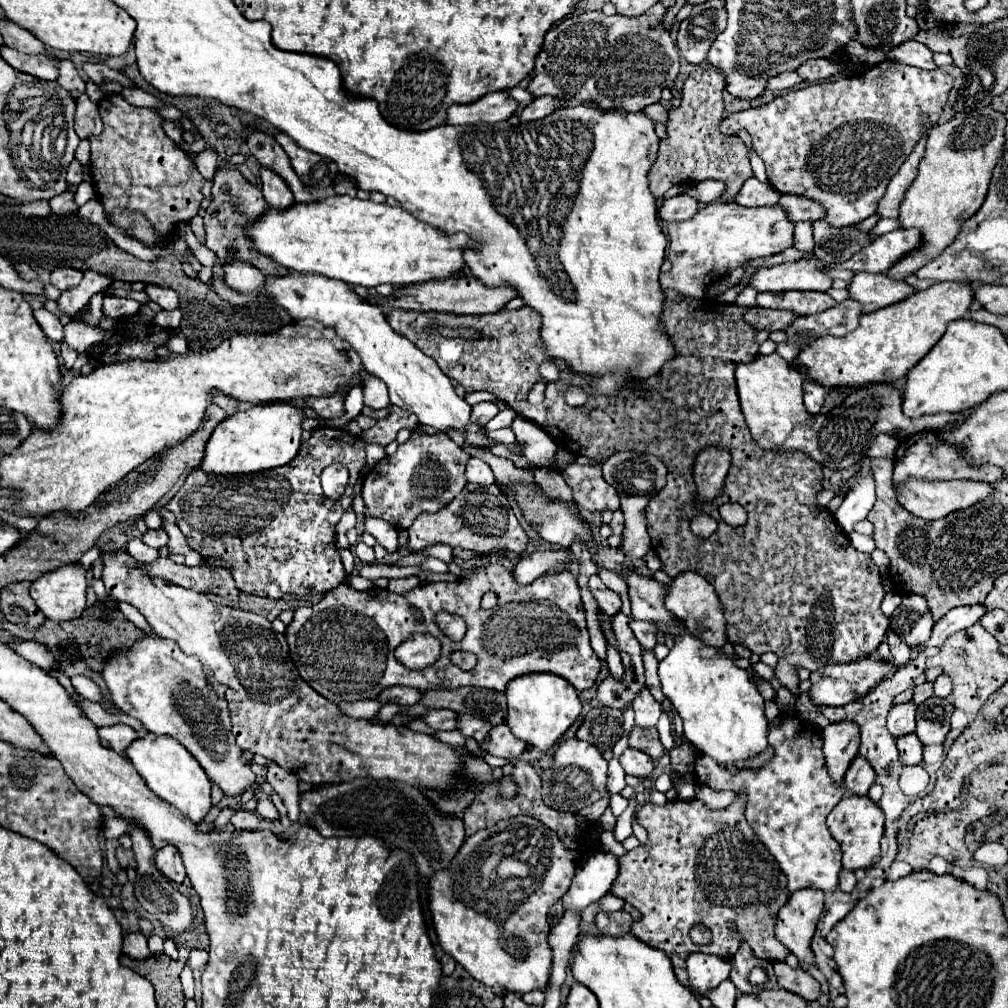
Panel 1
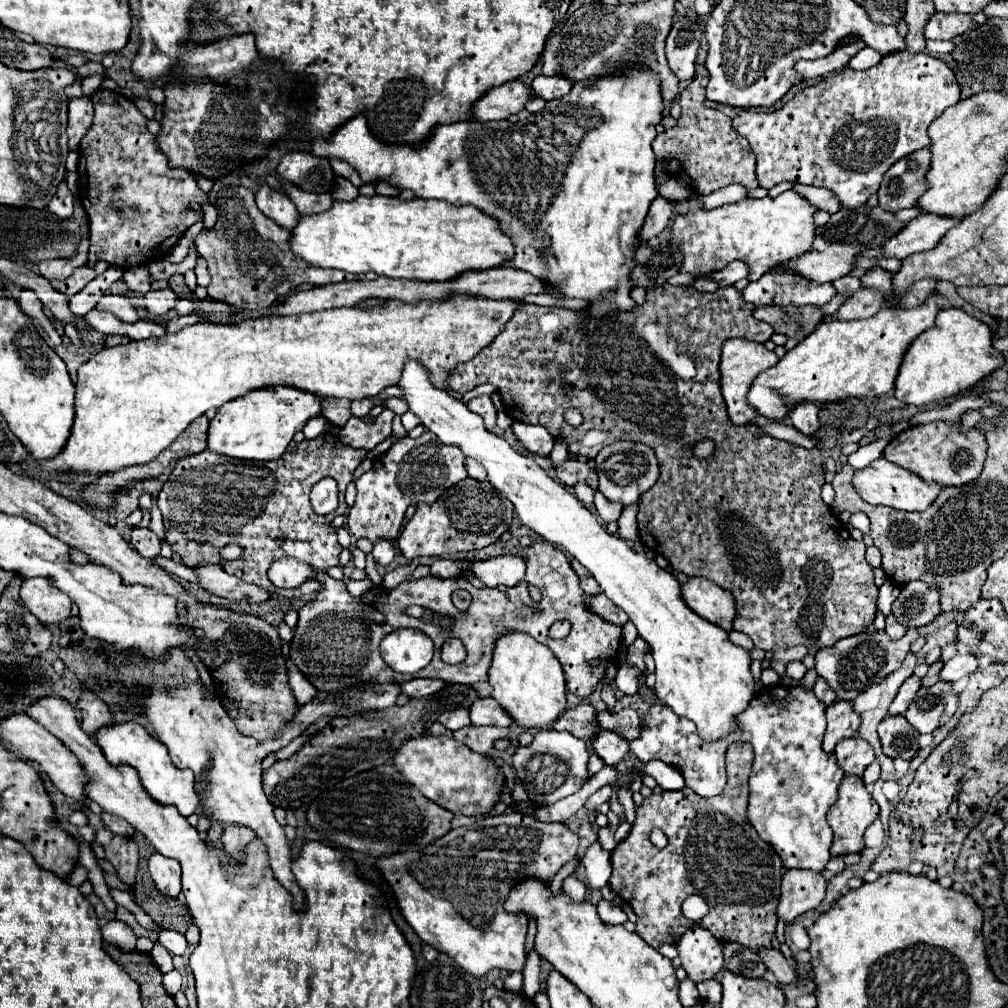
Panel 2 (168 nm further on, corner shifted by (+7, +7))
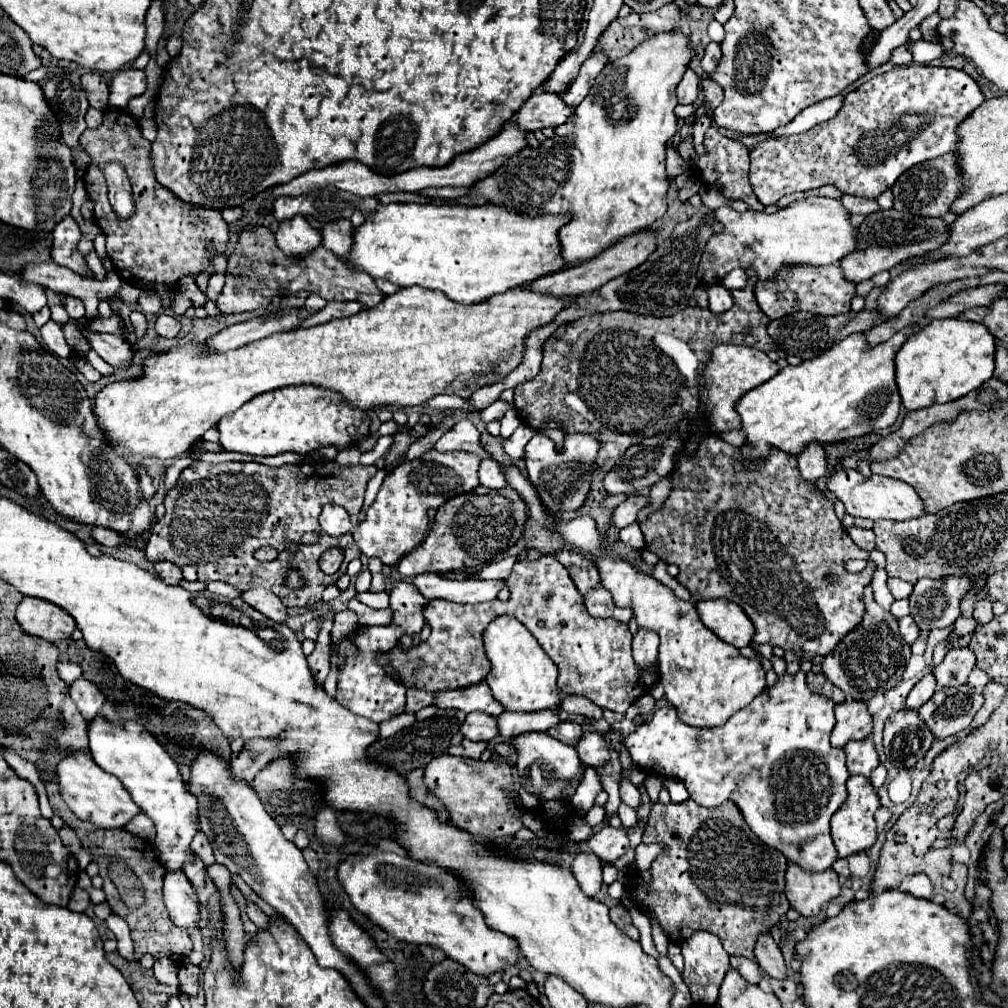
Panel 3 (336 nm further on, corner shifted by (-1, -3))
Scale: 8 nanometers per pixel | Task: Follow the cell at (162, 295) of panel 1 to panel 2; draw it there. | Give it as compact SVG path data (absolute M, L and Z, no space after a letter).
M167 287L167 289L159 289L159 291L153 291L153 289L151 289L143 299L145 299L147 311L151 311L153 315L163 315L163 313L167 313L169 309L175 307L177 295Z

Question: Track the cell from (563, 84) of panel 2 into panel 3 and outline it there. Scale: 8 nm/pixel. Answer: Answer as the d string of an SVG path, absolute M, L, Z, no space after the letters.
M599 51L599 53L591 53L591 57L583 63L575 83L571 85L571 91L567 91L567 95L561 95L561 99L569 105L569 107L577 107L579 101L585 99L585 95L589 93L589 89L593 87L595 83L595 77L597 73L607 65L609 57L605 51Z

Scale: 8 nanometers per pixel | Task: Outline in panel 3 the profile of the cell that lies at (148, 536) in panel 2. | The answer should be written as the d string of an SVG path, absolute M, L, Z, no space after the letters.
M157 561L153 567L155 567L157 575L159 575L167 585L179 585L179 583L183 581L183 571L181 571L181 567L177 567L175 563Z

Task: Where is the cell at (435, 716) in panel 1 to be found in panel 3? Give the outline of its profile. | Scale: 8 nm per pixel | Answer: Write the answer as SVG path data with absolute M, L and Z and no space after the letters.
M469 713L461 725L461 733L469 741L493 741L499 735L497 719L485 713Z

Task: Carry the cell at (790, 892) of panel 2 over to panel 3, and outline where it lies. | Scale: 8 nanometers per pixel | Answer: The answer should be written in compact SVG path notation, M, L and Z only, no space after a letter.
M789 863L785 873L785 895L793 909L803 917L813 917L821 911L823 903L835 899L841 891L839 877L833 869L807 871L797 863Z

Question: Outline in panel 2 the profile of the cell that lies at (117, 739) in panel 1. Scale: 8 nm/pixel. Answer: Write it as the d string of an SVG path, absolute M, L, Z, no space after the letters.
M85 691L79 699L79 709L83 711L83 717L81 717L81 727L87 735L91 737L97 737L97 731L105 725L109 725L113 719L109 707L97 697L93 695L91 691Z

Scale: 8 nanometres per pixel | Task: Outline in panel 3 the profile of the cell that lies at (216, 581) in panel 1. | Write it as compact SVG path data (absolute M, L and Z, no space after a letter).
M255 587L251 591L245 591L241 595L241 599L277 623L287 621L287 607L281 603L281 599L275 593L267 591L263 587Z

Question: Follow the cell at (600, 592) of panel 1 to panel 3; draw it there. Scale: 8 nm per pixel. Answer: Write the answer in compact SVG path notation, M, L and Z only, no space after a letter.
M561 549L555 553L555 559L569 571L569 575L581 595L585 595L591 587L595 587L601 581L593 559L583 555L577 549Z

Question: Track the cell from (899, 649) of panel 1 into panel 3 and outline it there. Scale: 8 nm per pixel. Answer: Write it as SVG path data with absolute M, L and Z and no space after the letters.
M903 617L903 619L899 619L899 631L901 631L901 635L903 635L903 639L911 645L917 637L919 637L919 627L915 625L915 621L913 621L913 617Z

